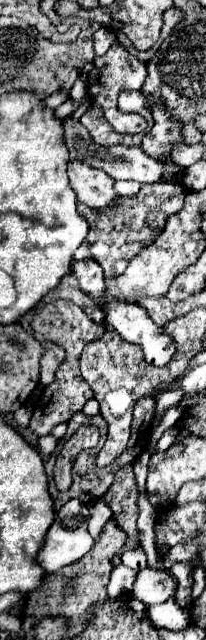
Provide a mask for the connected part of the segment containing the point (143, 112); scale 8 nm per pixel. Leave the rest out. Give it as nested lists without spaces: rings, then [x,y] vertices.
[[[123,91],[118,98],[118,107],[123,112],[135,112],[147,119],[151,129],[155,124],[151,112],[145,108],[145,97],[139,91]]]

